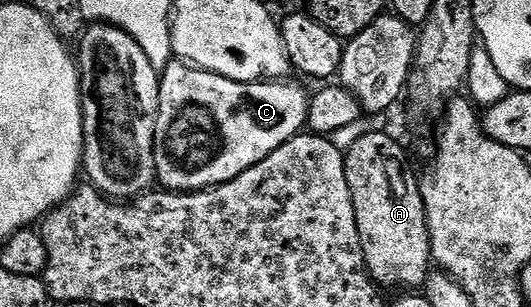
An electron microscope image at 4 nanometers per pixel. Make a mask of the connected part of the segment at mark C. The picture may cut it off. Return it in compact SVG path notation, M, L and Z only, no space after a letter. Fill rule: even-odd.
M175 57L158 81L157 182L168 191L204 191L252 169L307 126L308 91L290 81L241 83Z

